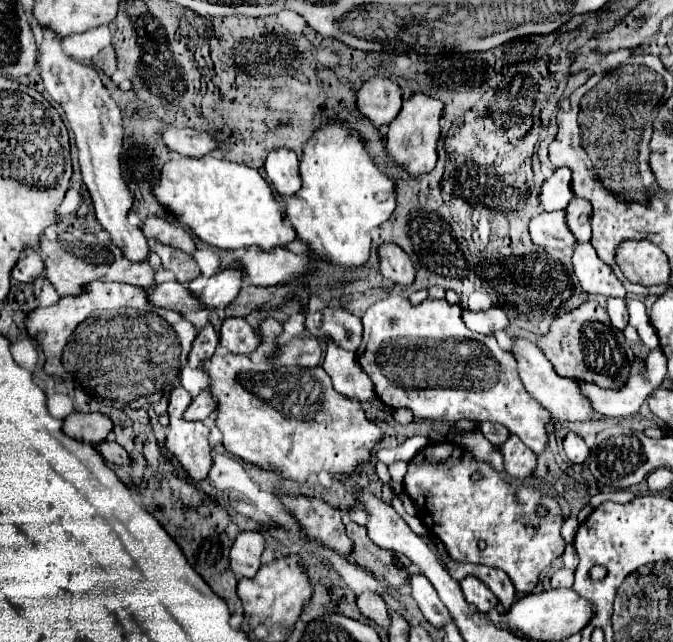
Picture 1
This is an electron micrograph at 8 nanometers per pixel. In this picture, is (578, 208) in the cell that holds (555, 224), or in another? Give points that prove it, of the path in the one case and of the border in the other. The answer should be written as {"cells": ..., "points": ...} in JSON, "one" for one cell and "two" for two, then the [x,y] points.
{"cells":"two","points":[[565,211],[566,224],[568,225],[568,228],[570,228],[570,230],[572,231],[572,234],[574,234],[574,236],[576,237],[577,242]]}

